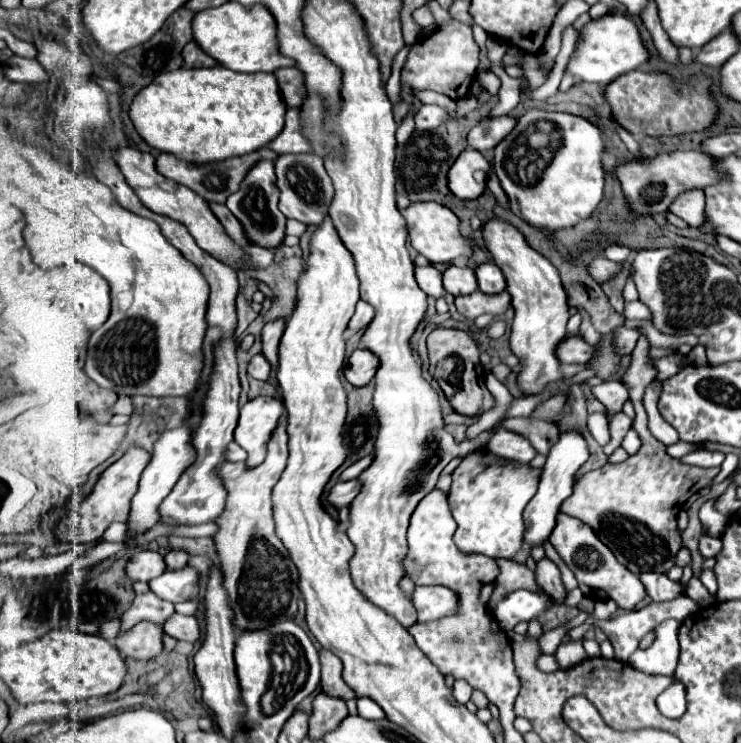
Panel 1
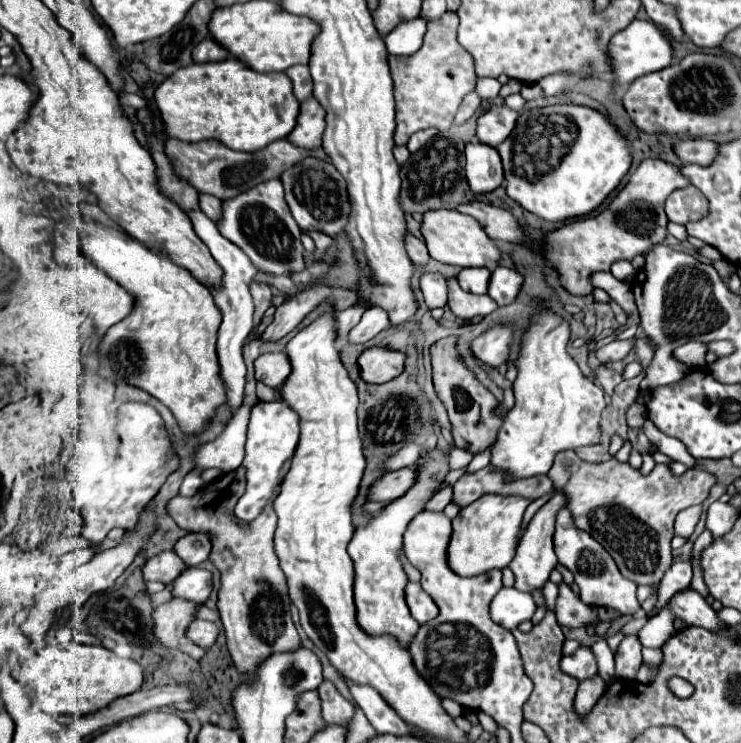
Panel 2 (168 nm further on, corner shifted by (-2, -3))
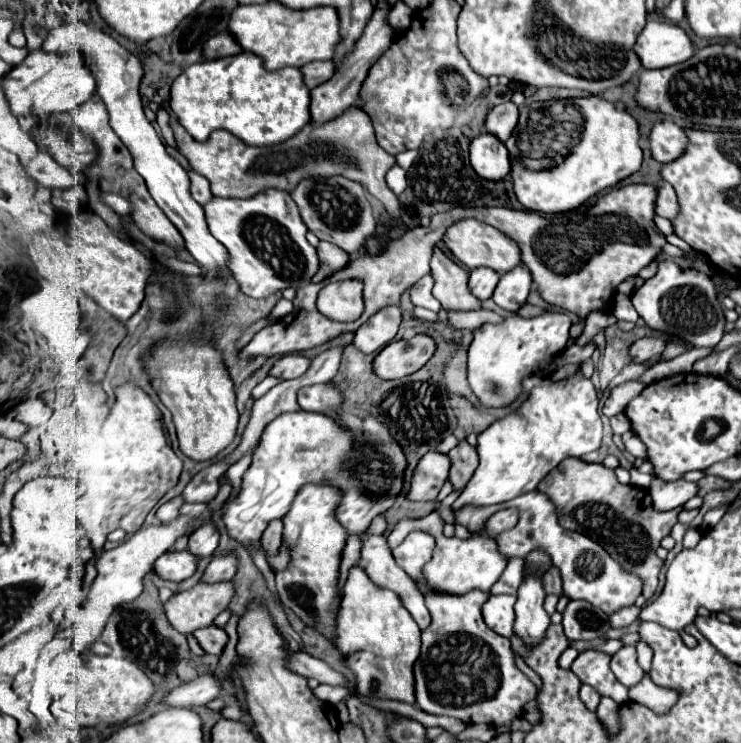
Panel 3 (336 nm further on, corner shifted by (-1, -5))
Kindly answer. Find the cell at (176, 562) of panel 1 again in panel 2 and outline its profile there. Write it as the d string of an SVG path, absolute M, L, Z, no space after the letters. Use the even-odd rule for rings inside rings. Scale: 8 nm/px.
M187 533L175 545L175 553L189 565L203 563L211 553L211 537L207 533Z

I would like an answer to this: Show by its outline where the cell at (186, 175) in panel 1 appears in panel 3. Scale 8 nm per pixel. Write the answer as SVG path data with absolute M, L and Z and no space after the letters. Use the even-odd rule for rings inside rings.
M350 107L344 115L324 125L306 125L302 127L302 131L290 137L290 141L284 141L282 145L270 145L270 147L244 145L240 139L236 139L228 131L214 131L208 137L208 141L200 143L200 141L194 141L184 131L184 127L176 121L174 115L170 117L170 127L174 131L178 151L190 161L190 167L196 173L200 173L202 177L210 181L212 193L216 197L246 199L268 187L292 191L302 177L342 175L362 183L376 199L384 203L390 217L394 219L400 217L401 206L398 195L384 181L386 171L396 163L396 159L388 155L376 143L370 117L356 107L354 109Z

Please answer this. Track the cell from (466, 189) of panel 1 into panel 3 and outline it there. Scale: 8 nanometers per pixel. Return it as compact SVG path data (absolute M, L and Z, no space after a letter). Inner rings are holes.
M484 133L470 143L470 163L478 177L486 181L502 181L510 171L508 149L490 133Z

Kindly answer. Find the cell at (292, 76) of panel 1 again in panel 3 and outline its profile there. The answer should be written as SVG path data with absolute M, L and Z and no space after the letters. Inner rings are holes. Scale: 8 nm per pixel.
M312 61L302 67L302 75L306 77L306 85L314 89L316 85L328 81L334 75L334 63L332 61Z

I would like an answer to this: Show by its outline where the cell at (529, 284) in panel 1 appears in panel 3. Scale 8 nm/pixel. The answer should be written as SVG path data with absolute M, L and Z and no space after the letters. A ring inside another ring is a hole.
M578 365L570 367L560 367L552 373L552 379L542 379L526 397L526 401L510 415L504 419L494 421L488 429L484 429L478 435L478 455L480 455L480 465L474 471L472 479L464 487L462 495L454 501L452 511L456 511L462 505L474 503L474 505L492 505L492 503L504 503L510 501L522 493L534 491L538 483L566 457L582 457L584 453L596 451L602 445L602 419L598 413L598 395L588 377L582 375Z

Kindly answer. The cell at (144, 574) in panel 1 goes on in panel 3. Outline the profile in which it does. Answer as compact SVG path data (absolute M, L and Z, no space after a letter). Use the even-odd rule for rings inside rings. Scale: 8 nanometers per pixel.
M168 551L154 563L154 573L164 581L184 581L192 577L198 565L198 557L188 551Z

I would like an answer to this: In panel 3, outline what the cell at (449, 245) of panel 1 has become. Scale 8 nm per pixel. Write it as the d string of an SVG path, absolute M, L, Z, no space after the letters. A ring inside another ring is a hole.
M462 219L462 221L454 223L454 225L450 225L450 229L446 229L442 241L450 249L450 253L468 269L490 267L498 275L504 275L506 271L514 269L520 263L518 245L512 239L508 239L504 233L500 233L498 229L494 229L494 227L486 225L486 223L478 223L476 219Z

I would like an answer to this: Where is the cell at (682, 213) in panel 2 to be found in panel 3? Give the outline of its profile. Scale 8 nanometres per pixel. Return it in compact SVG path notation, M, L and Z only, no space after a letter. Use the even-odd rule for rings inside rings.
M660 183L658 199L656 199L656 215L674 219L678 217L678 195L674 193L674 187L670 183Z

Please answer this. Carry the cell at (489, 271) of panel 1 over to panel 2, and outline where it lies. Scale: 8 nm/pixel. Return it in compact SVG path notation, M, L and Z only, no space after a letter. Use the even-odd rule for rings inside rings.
M497 267L491 273L491 283L489 283L489 295L491 299L501 307L501 305L511 305L515 297L519 295L519 289L523 285L523 275L519 275L515 269L507 267Z

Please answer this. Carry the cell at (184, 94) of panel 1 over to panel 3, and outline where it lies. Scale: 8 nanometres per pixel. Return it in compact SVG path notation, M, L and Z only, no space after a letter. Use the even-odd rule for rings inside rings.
M238 53L234 57L222 57L218 61L204 61L186 67L170 87L170 109L178 123L198 141L206 141L212 131L226 129L246 145L264 147L276 145L296 135L310 121L310 91L302 81L302 73L296 67L284 67L280 71L266 71L260 57L252 53Z

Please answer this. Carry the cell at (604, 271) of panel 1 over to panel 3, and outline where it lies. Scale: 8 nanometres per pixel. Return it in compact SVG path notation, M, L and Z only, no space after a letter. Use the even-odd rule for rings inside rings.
M592 311L592 313L586 317L584 333L576 339L576 343L580 343L580 345L590 343L592 337L594 337L600 329L604 329L604 327L608 327L608 325L612 325L612 323L616 323L616 317L614 317L612 313L606 313L606 311Z

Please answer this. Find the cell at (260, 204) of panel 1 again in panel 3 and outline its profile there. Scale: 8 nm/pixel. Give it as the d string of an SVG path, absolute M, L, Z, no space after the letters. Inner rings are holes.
M264 189L250 199L218 199L206 207L210 233L228 249L230 271L240 283L240 289L250 297L270 297L286 287L310 283L318 271L316 249L306 241L306 225L300 219L298 207L290 193L280 189Z

